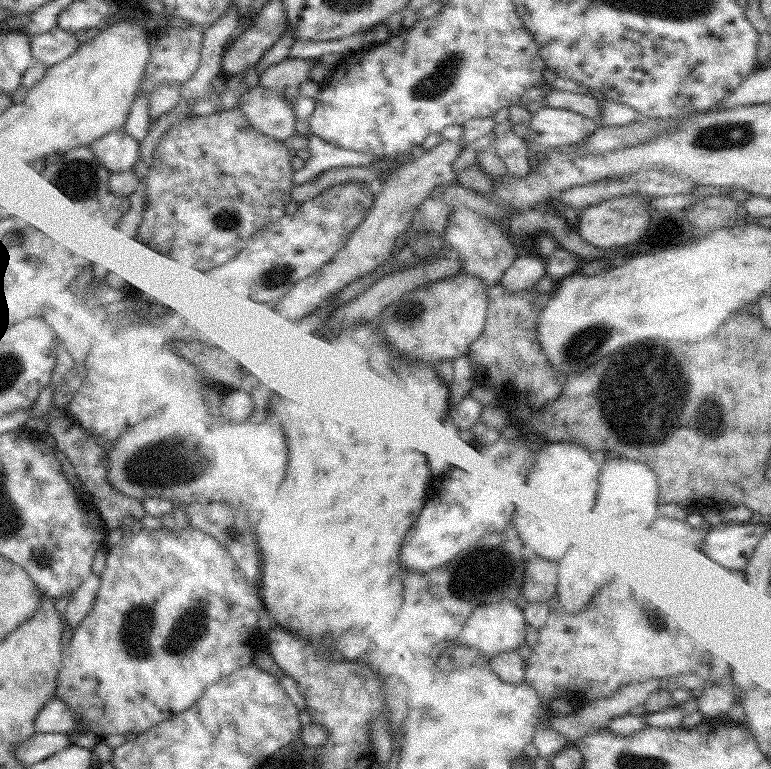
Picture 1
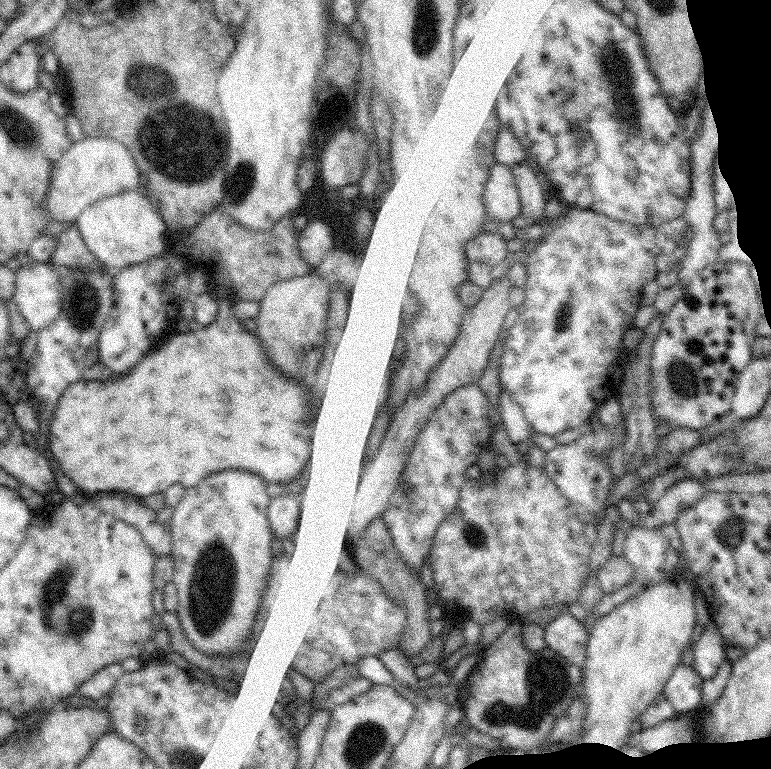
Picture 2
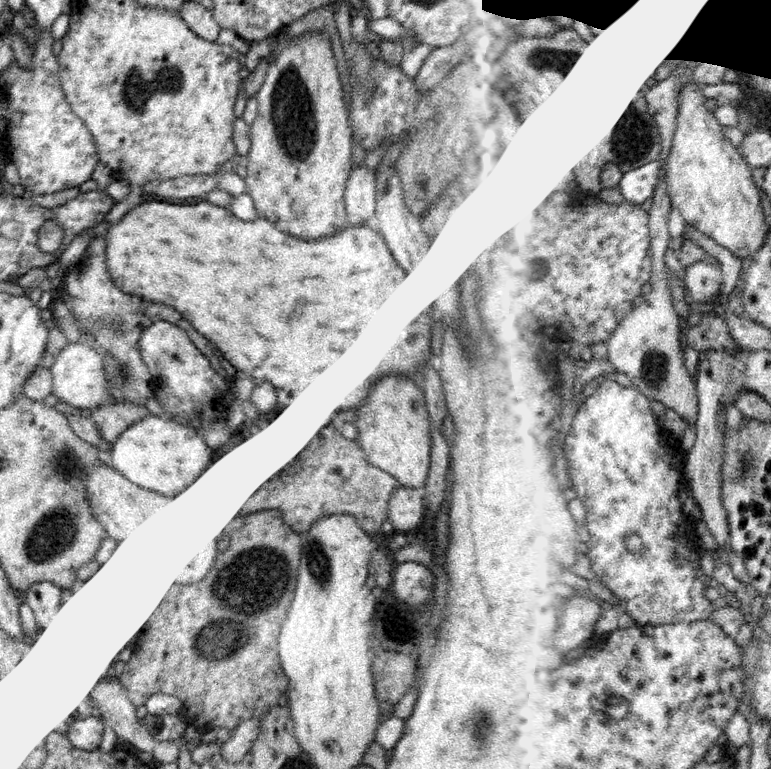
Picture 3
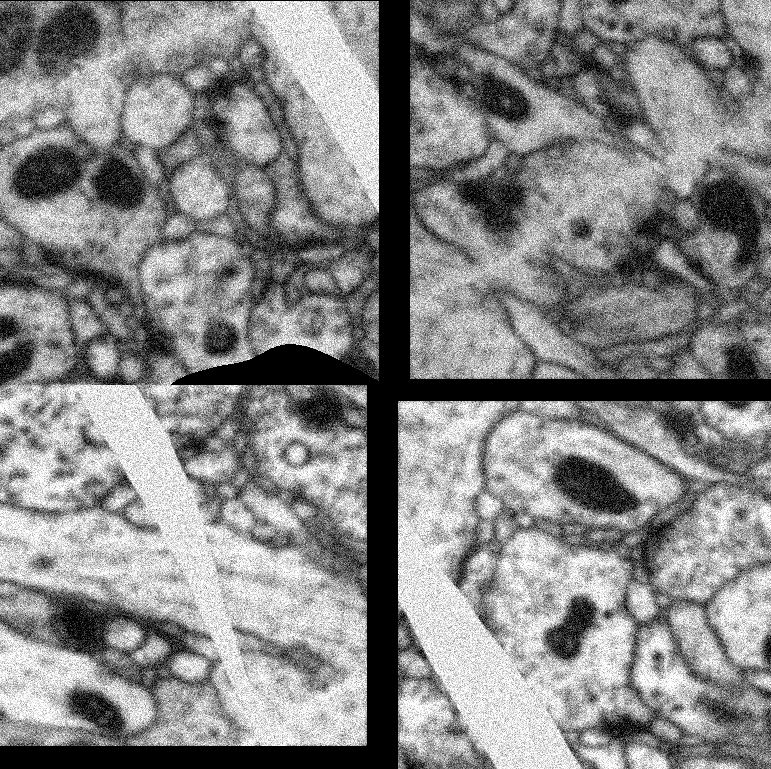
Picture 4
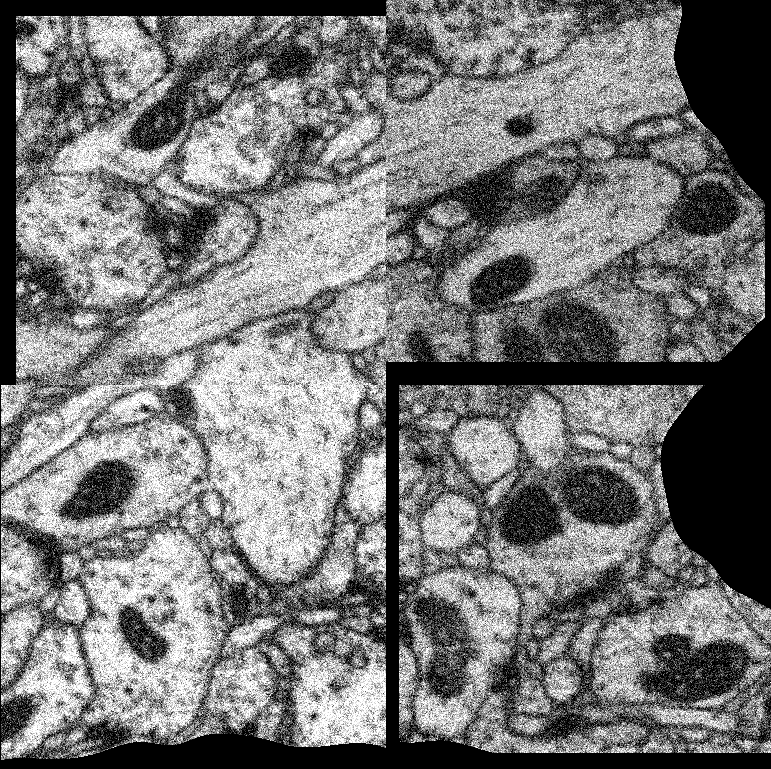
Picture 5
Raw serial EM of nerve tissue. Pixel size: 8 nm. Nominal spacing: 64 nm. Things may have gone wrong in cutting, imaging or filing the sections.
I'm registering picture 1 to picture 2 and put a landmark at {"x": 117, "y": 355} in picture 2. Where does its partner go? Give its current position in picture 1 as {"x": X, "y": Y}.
{"x": 423, "y": 546}

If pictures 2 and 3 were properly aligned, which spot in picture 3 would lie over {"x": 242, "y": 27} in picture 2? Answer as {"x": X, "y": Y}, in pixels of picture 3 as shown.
{"x": 292, "y": 702}

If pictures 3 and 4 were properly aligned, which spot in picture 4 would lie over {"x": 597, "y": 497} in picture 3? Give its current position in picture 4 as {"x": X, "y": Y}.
{"x": 325, "y": 500}

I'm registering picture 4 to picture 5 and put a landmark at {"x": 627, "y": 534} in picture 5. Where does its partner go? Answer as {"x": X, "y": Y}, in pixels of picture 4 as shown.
{"x": 28, "y": 211}

